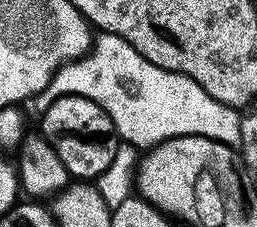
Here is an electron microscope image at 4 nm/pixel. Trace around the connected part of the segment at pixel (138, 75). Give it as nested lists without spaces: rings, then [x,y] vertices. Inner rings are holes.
[[[101,32],[85,55],[62,64],[35,100],[41,106],[48,106],[61,96],[91,98],[91,102],[99,105],[111,118],[113,131],[122,140],[110,166],[95,181],[97,190],[111,209],[132,195],[139,162],[139,151],[135,147],[148,150],[176,136],[206,136],[230,146],[238,143],[238,109],[228,108],[223,102],[211,98],[211,94],[207,94],[207,90],[190,76],[163,70],[147,62],[135,46],[110,32]]]

